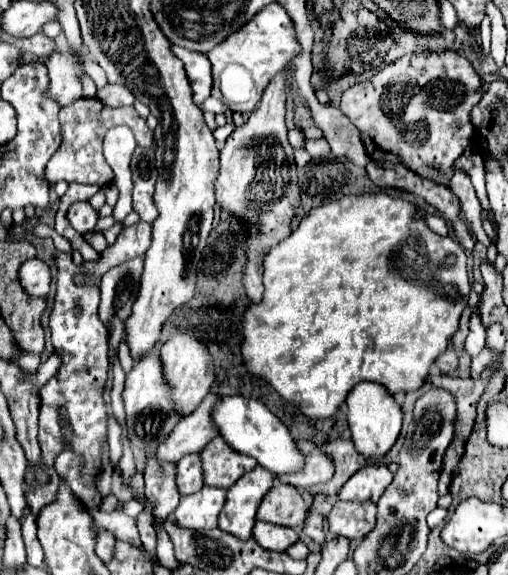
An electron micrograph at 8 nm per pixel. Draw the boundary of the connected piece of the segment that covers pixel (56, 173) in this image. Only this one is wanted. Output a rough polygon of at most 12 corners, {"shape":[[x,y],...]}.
{"shape":[[97,98],[61,108],[63,142],[45,168],[57,180],[111,184],[101,152],[111,126],[129,124],[137,146],[153,130],[133,106]]}

